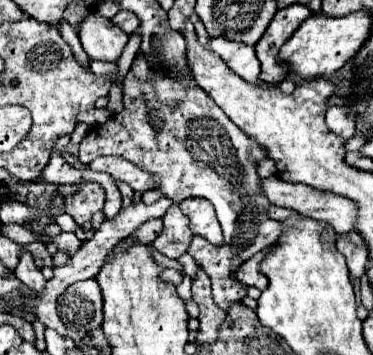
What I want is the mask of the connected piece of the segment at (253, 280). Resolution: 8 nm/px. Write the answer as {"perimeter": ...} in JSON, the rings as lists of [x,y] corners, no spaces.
{"perimeter":[[[264,250],[254,254],[250,260],[246,260],[244,264],[238,266],[238,272],[236,272],[236,280],[246,284],[246,286],[254,286],[258,290],[266,290],[268,286],[268,278],[260,272],[260,262],[264,258]]]}

